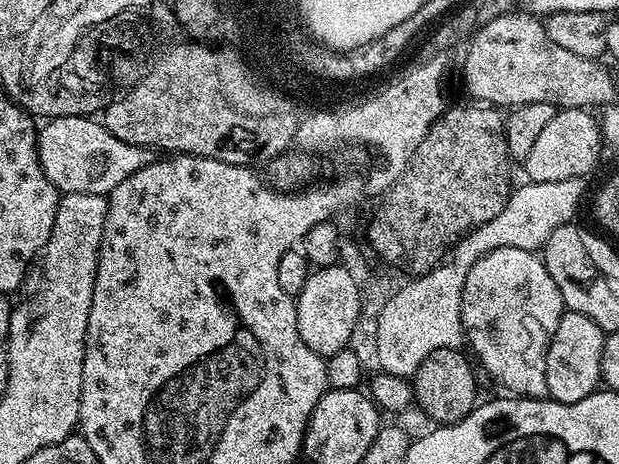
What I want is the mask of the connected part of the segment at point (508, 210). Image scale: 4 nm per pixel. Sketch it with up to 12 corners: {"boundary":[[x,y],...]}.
{"boundary":[[583,179],[527,181],[497,217],[377,311],[384,372],[462,348],[469,269],[538,252],[576,218]]}

